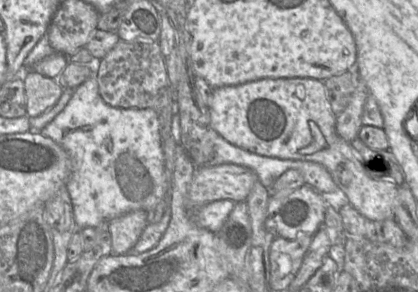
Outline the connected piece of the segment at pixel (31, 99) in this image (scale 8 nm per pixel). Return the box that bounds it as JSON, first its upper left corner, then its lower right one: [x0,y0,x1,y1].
[23,70,63,118]

